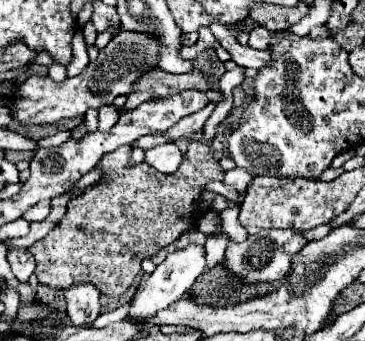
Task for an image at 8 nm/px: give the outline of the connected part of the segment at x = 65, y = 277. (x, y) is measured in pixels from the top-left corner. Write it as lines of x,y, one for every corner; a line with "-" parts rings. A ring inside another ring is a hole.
201,140
189,142
185,160
175,174
161,174
143,162
133,168
127,168
129,156
131,156
131,146
121,146
119,150
105,154
105,158
99,162
99,168
105,170
103,180
107,182
97,184
89,188
85,194
73,198
69,202
67,214
55,224
55,228
45,238
41,238
39,242
27,248
27,252
33,254
35,258
37,264
35,276
41,284
55,290
67,290
73,284
89,282
105,296
115,296
115,298
123,296
135,284
135,278
141,272
141,262
145,258
151,258
155,252
173,244
191,228
197,228
201,212
195,208
195,202
201,198
201,192
209,182
223,180
223,170
219,166
219,160
215,160
211,146

